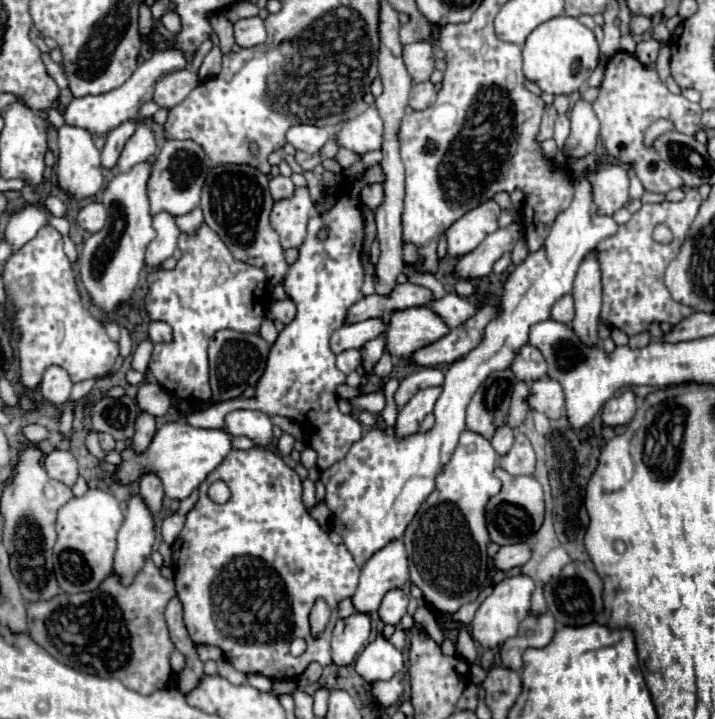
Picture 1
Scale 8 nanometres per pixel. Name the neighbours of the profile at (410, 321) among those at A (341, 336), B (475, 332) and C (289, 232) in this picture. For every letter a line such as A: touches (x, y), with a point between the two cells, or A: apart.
A: touches (387, 327)
B: touches (430, 343)
C: apart

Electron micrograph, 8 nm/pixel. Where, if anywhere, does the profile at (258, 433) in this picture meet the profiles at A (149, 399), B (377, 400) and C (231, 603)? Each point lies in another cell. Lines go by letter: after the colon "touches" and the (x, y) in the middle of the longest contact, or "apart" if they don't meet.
A: apart
B: apart
C: touches (261, 446)

